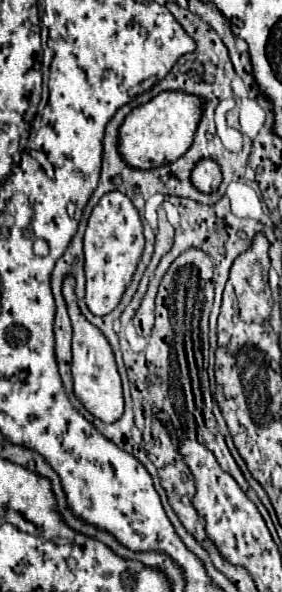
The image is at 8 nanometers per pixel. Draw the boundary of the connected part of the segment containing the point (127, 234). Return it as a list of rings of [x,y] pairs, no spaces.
[[[119,191],[105,193],[93,207],[85,231],[85,302],[96,316],[105,316],[119,305],[127,281],[133,279],[143,253],[143,225],[135,205]]]

